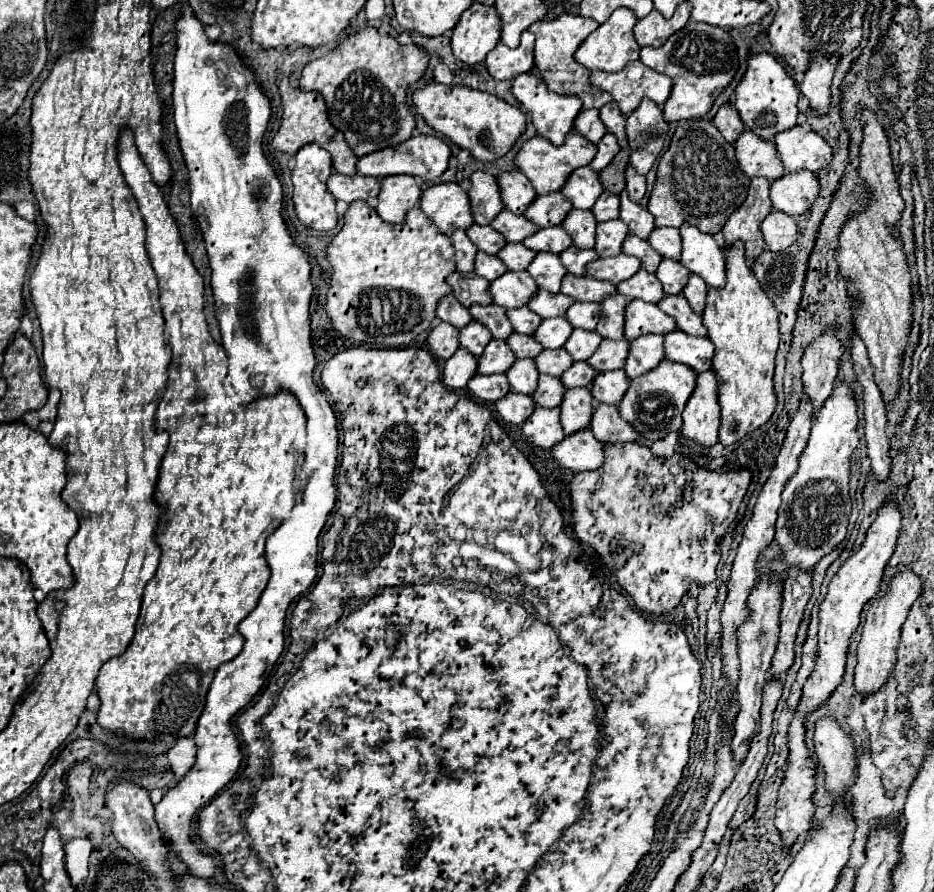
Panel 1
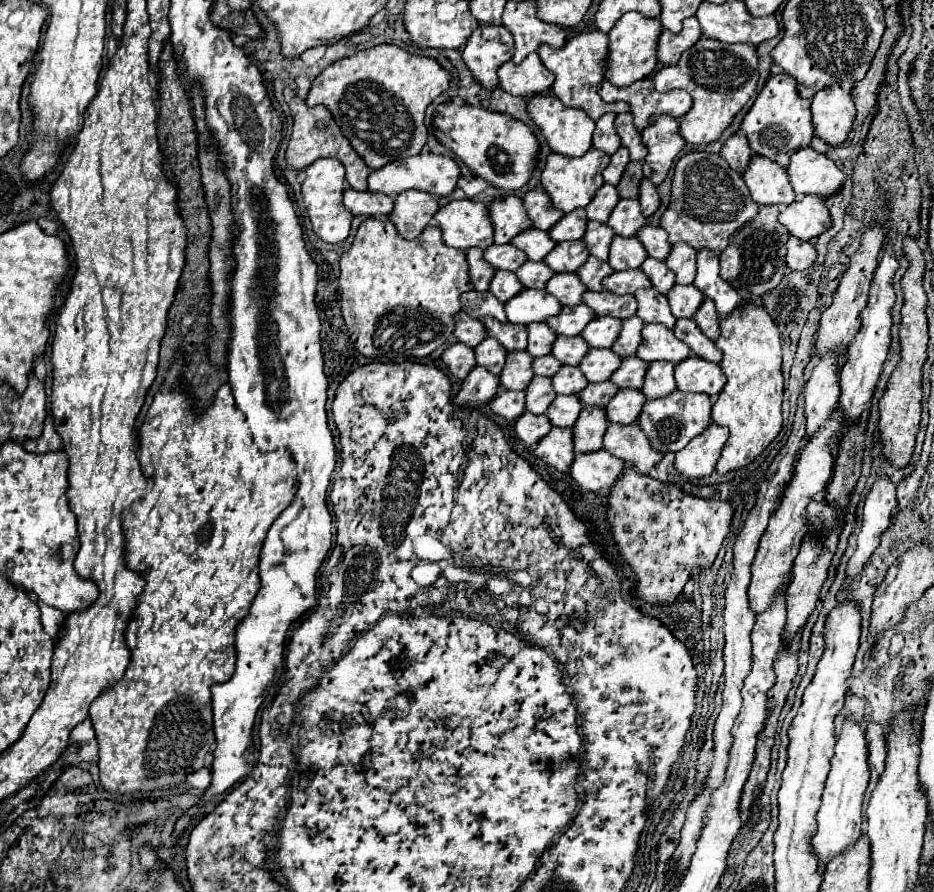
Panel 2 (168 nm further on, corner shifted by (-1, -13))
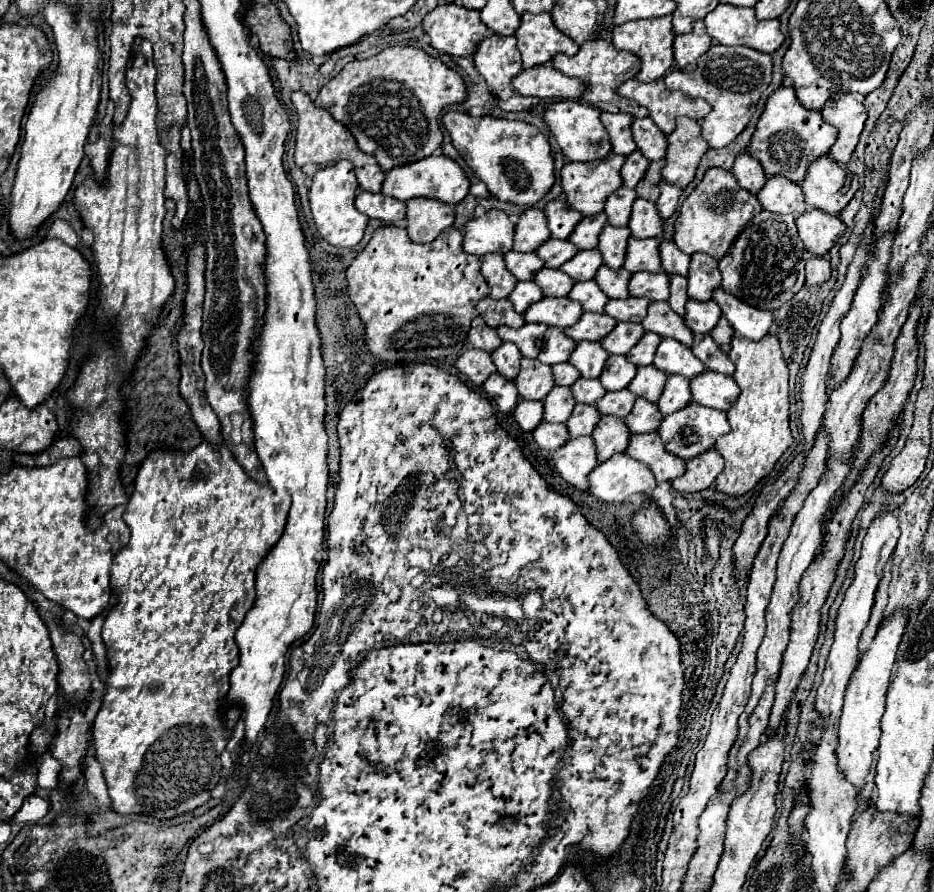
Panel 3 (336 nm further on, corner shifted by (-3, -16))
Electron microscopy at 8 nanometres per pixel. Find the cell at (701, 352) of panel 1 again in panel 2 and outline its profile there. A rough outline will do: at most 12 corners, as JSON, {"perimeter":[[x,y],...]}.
{"perimeter":[[691,355],[675,365],[685,393],[719,395],[719,363]]}

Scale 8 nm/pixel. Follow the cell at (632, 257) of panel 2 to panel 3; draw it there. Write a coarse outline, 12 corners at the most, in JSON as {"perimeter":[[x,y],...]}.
{"perimeter":[[629,238],[629,272],[661,270],[659,238]]}

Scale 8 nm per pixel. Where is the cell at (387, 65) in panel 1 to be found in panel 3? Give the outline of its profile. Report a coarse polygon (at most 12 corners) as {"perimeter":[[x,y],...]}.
{"perimeter":[[415,46],[333,76],[315,104],[381,168],[431,156],[463,78]]}

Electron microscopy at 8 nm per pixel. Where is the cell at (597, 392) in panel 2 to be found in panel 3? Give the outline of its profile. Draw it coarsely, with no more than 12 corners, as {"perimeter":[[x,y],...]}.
{"perimeter":[[625,388],[607,392],[595,406],[601,414],[625,418],[637,396]]}

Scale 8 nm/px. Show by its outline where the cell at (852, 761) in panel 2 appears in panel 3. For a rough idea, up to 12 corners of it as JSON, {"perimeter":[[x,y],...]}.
{"perimeter":[[907,612],[885,620],[853,672],[837,758],[861,792]]}

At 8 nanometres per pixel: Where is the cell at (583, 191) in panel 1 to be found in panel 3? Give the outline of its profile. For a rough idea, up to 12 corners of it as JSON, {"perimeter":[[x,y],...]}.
{"perimeter":[[621,186],[605,204],[611,226],[627,226],[637,192]]}

